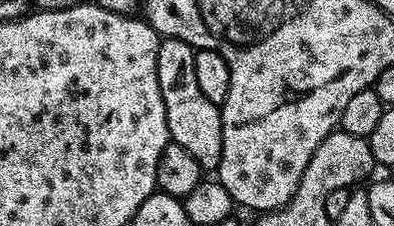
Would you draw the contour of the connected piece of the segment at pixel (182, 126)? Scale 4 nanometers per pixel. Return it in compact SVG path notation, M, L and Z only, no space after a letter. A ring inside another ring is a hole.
M166 37L162 40L159 47L159 55L157 56L157 74L159 75L159 91L163 95L163 107L167 111L167 127L169 128L170 142L179 147L185 148L185 150L193 156L195 163L199 163L199 167L202 171L215 171L219 167L219 159L223 155L223 127L221 126L221 110L215 104L211 103L211 99L207 99L207 95L203 95L203 91L199 88L198 81L195 80L195 50L192 45L188 45L186 41L180 41L174 37Z

